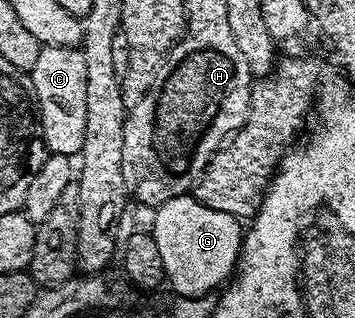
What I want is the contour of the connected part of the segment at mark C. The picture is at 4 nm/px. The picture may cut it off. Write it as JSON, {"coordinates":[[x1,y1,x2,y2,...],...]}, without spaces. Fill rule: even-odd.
{"coordinates":[[43,46,36,64,28,71,34,86,36,113,40,119,42,143,50,154,78,156,84,144,84,56,72,46]]}

